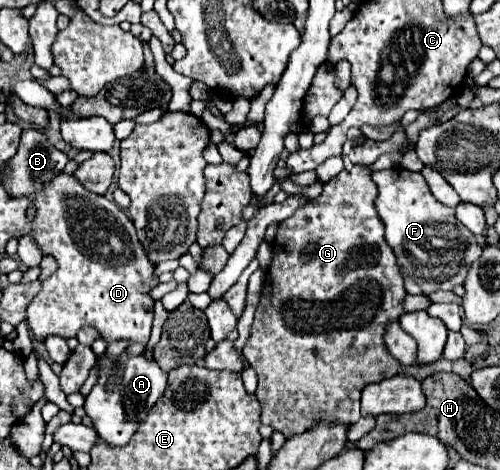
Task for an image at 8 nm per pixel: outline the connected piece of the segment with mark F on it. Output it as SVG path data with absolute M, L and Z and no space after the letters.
M395 166L374 171L372 179L378 188L375 208L385 224L385 240L397 256L407 294L429 294L463 284L471 262L481 256L481 244L467 228L455 228L455 208L435 200L421 172Z

